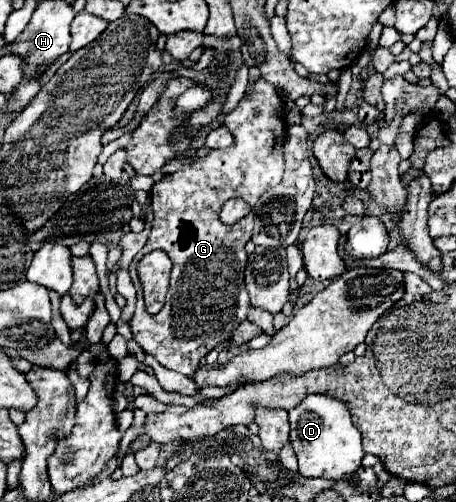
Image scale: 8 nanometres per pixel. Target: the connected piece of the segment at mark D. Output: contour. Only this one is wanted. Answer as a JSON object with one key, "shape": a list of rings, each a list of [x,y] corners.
{"shape":[[[307,394],[295,408],[289,410],[291,444],[299,460],[301,476],[323,476],[339,480],[353,474],[363,460],[361,434],[351,420],[349,406],[337,398],[325,394]]]}

